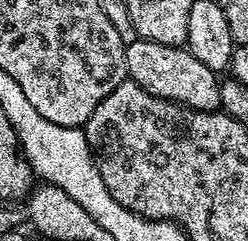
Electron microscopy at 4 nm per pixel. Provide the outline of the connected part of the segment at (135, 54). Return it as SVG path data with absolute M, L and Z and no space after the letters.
M141 38L126 45L126 75L156 98L195 108L198 112L212 112L220 102L220 80L204 62L199 62L185 47L161 44Z

